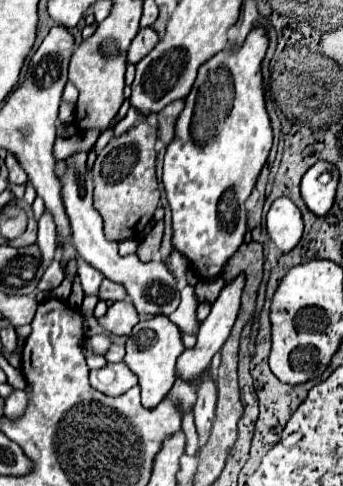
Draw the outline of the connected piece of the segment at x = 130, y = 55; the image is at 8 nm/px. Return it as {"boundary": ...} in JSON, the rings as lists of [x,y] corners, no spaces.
{"boundary":[[[151,26],[141,28],[127,50],[127,62],[137,64],[141,58],[145,58],[153,50],[153,46],[157,46],[157,42],[159,42],[159,34],[155,32],[155,28]]]}

